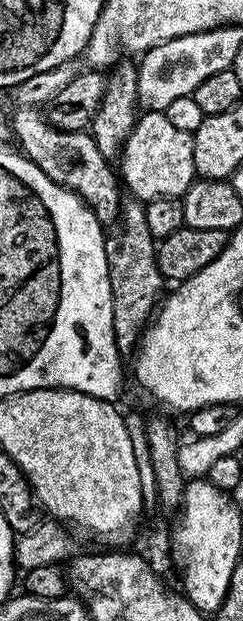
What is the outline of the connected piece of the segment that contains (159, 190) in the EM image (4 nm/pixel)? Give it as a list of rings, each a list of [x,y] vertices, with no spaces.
[[[145,111],[137,117],[135,128],[124,143],[121,160],[123,183],[137,201],[145,204],[154,199],[183,197],[196,180],[193,133],[174,127],[163,111]]]

